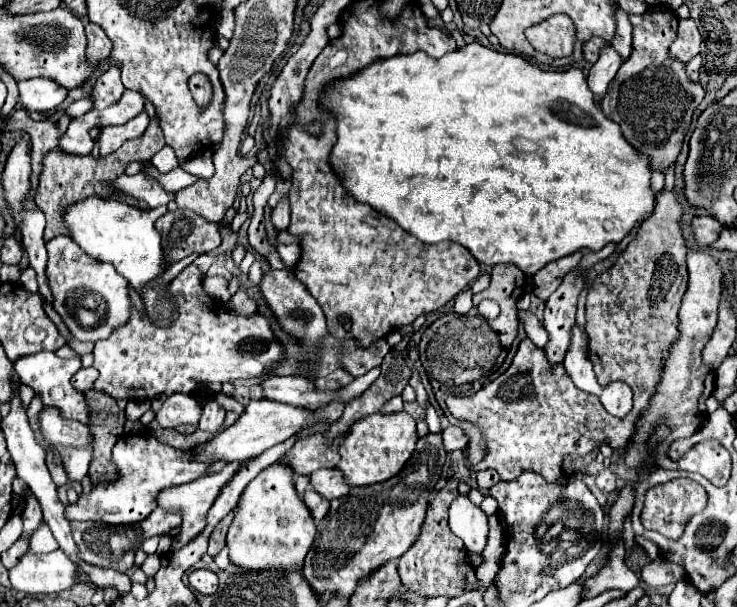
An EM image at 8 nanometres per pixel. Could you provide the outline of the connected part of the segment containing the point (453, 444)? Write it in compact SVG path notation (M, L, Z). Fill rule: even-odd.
M449 425L447 429L442 430L443 447L447 451L455 451L455 449L463 449L467 445L467 437L463 435L461 427Z

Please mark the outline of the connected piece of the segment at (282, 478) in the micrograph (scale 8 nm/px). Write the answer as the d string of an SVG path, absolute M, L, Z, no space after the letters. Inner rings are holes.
M285 463L265 467L243 491L237 507L233 509L233 523L227 533L229 557L245 571L265 569L297 569L315 539L317 525L311 521L303 499L295 491L295 471Z

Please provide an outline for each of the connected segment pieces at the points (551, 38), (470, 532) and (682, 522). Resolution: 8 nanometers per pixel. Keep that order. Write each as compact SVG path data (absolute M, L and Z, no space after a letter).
M553 15L543 23L531 25L525 35L535 51L545 53L553 59L571 55L575 45L575 27L567 15Z
M459 493L459 495L453 499L453 503L451 503L451 507L449 507L449 527L451 527L451 531L453 531L457 537L463 539L463 543L465 543L465 547L467 547L469 551L481 553L481 551L485 549L485 541L487 541L487 515L485 515L485 511L483 511L479 505L475 505L475 503L469 499L469 495L461 495L461 493Z
M681 477L681 479L657 485L647 491L645 507L641 513L641 523L645 529L657 531L669 539L679 539L683 535L689 519L693 515L697 515L699 511L703 511L703 507L707 507L707 491L699 483L695 483L693 479Z

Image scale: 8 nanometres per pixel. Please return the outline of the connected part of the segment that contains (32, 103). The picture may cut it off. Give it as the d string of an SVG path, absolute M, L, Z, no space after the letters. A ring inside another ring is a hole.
M27 79L19 81L19 103L25 111L37 111L37 113L47 113L55 107L61 105L61 101L67 95L67 89L59 87L51 79Z

